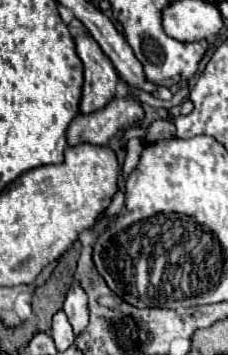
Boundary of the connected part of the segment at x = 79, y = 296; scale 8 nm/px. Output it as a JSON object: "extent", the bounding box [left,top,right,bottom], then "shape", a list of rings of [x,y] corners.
{"extent":[64,284,88,336],"shape":[[[74,284],[68,290],[66,302],[64,302],[64,314],[68,316],[68,322],[72,324],[74,336],[78,336],[88,324],[88,300],[86,300],[86,292],[82,292],[80,284]]]}

